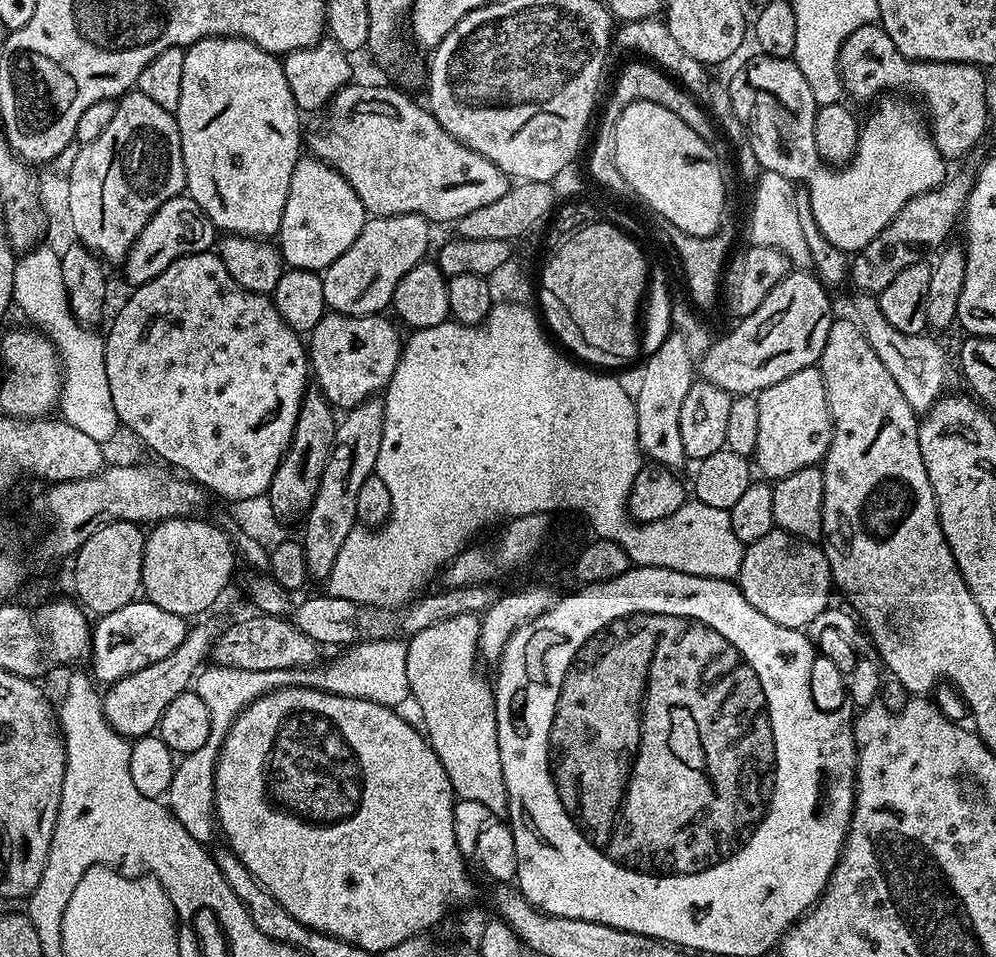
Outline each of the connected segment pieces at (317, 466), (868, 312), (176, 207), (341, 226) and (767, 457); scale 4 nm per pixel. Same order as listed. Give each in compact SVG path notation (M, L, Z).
M309 387L300 407L298 422L294 426L288 452L282 458L272 479L272 485L266 493L276 517L284 518L291 512L304 514L311 508L312 500L318 494L318 488L322 482L322 474L326 470L326 462L330 458L337 423L337 413L333 405L329 404L327 398L323 396L319 387Z
M872 294L859 295L852 300L851 315L860 325L866 342L870 342L870 350L874 350L882 366L890 370L890 378L898 382L898 390L906 394L906 402L910 402L914 411L917 414L927 413L928 409L940 399L945 391L944 383L948 380L948 360L944 357L943 350L931 340L933 339L931 335L907 336L902 334L902 330L894 330L894 326L886 322L886 314L882 314L879 299Z
M181 194L167 200L146 222L146 226L136 235L130 250L122 261L124 280L131 286L139 286L158 278L166 266L178 262L178 258L190 254L209 251L217 243L218 232L207 214L194 202L191 196Z
M311 154L301 155L294 166L294 172L290 174L290 188L286 194L286 204L282 210L282 222L278 233L278 247L281 256L284 258L284 263L288 268L301 268L302 270L310 270L311 272L319 273L321 270L328 268L336 261L339 256L346 254L346 250L350 250L354 238L358 238L360 231L364 229L366 223L366 213L362 202L358 198L358 194L354 194L354 186L350 186L350 182L346 182L346 178L342 178L342 174L337 168L332 167L327 160L318 160Z
M813 366L806 370L798 370L798 374L790 374L790 378L782 378L782 382L774 382L772 386L766 386L756 396L758 402L758 446L756 447L756 455L754 457L754 464L757 469L760 468L765 472L769 481L775 482L781 480L783 476L794 474L794 470L802 470L803 468L810 468L819 465L825 454L828 452L828 447L832 441L832 415L828 409L828 399L826 398L826 386L824 379L820 373L819 367Z

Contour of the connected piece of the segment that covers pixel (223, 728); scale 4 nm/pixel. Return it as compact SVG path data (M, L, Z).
M364 638L347 649L340 660L340 668L328 668L325 672L316 670L270 670L269 672L251 672L237 668L205 667L194 681L194 692L206 702L210 734L208 743L219 746L226 738L228 728L236 720L237 714L245 706L257 700L265 692L285 686L290 688L322 688L330 694L362 698L370 702L385 704L396 708L405 699L409 699L408 678L406 676L406 656L408 645L404 640L386 640L387 638Z

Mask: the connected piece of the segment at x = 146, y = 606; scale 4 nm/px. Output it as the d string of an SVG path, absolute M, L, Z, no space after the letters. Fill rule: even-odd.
M146 598L131 600L118 610L103 613L97 620L100 621L95 621L92 632L91 675L104 686L174 654L190 631L185 617L172 616L170 610L162 610L162 606L154 606Z

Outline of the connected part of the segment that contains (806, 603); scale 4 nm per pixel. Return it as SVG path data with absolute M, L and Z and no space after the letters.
M779 530L767 532L758 538L758 542L745 547L738 587L746 602L750 602L754 610L762 610L770 622L801 630L807 629L814 618L825 615L828 595L834 592L830 566L824 557L823 547L819 543Z

